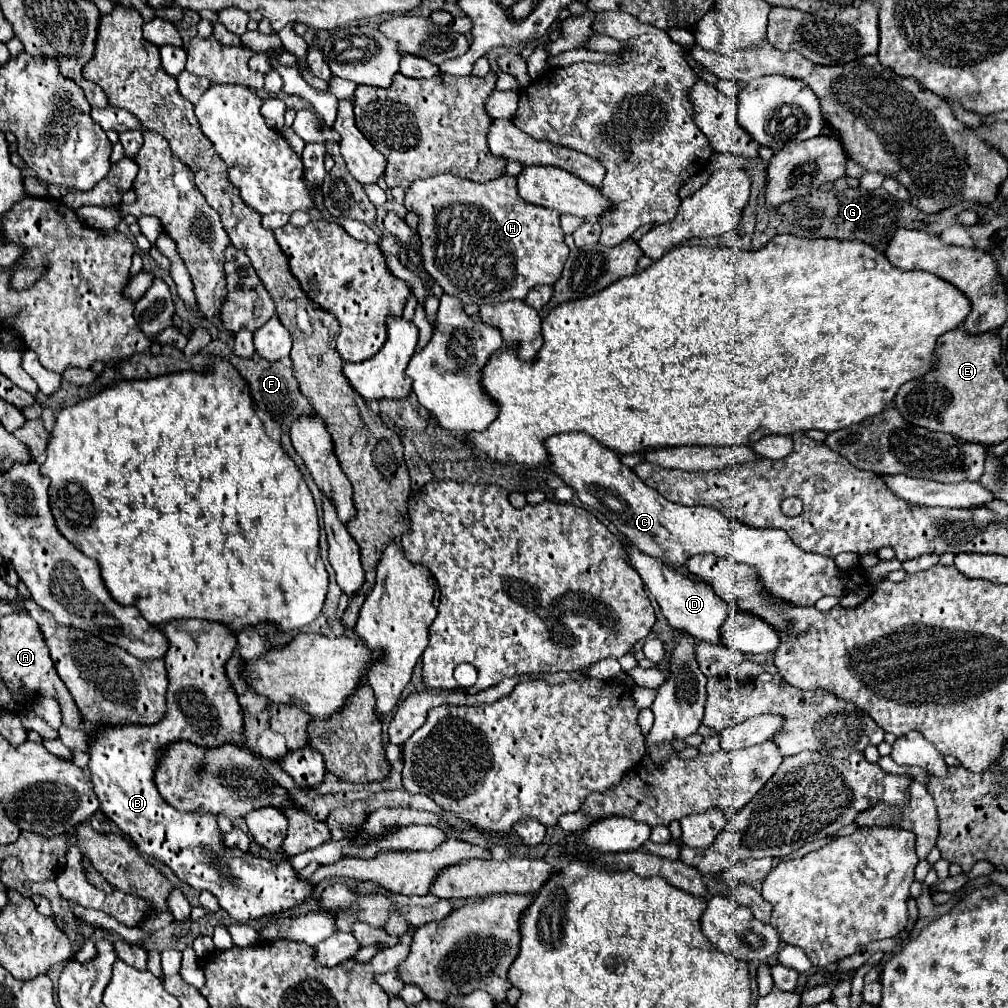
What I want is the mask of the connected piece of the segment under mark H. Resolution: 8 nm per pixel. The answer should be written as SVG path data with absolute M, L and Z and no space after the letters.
M453 174L417 180L407 188L405 208L419 214L423 268L463 304L523 300L533 286L555 284L569 256L559 214L519 198L513 176L483 184Z

